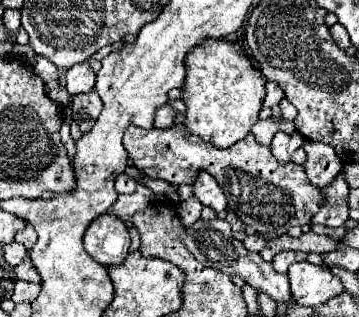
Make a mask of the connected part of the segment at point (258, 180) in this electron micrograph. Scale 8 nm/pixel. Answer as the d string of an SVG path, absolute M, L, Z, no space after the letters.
M129 124L123 136L123 146L133 164L149 178L161 178L169 184L181 186L195 184L199 172L209 172L223 188L229 200L229 210L239 214L245 224L253 226L267 238L283 236L291 226L311 224L313 214L319 212L321 200L325 200L323 192L307 180L303 166L293 162L281 166L273 158L269 146L257 144L253 134L239 140L231 148L219 150L191 134L183 124L173 124L167 130L145 130Z

